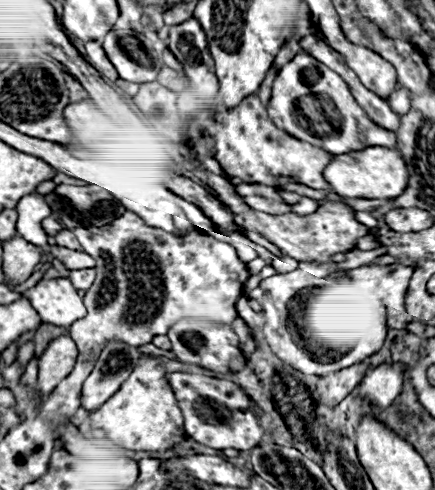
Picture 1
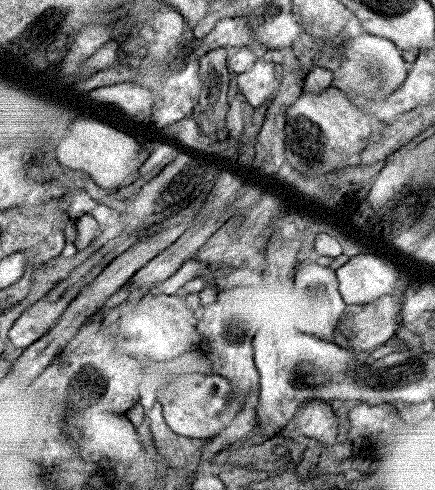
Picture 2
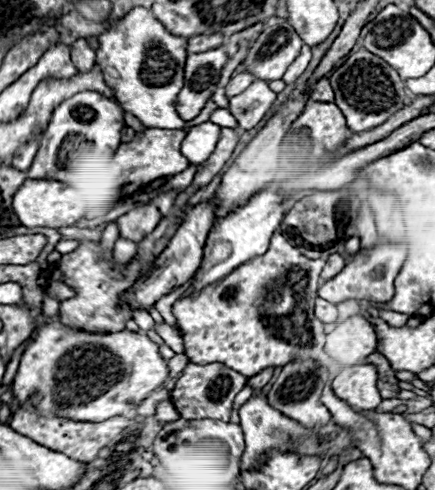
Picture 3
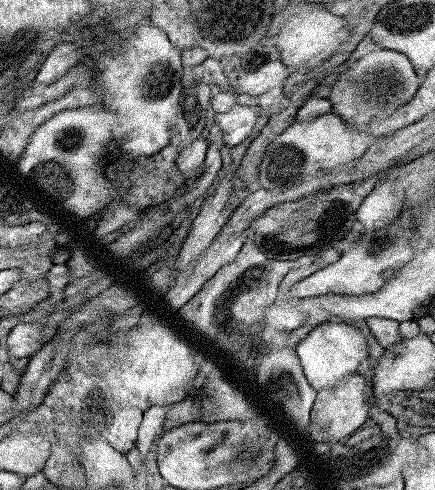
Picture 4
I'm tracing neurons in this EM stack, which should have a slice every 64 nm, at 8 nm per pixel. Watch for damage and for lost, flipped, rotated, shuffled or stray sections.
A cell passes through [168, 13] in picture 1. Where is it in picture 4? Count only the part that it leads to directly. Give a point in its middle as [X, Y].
[191, 58]

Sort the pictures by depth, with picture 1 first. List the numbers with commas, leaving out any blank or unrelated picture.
1, 3, 4, 2

